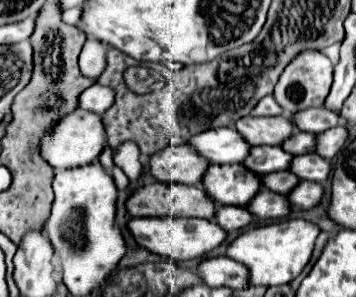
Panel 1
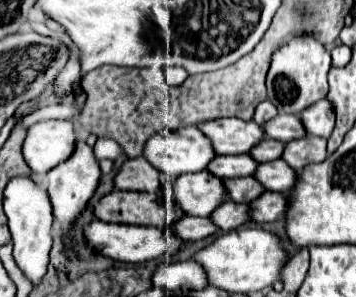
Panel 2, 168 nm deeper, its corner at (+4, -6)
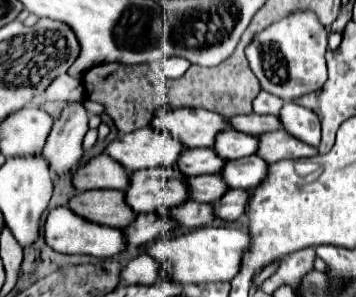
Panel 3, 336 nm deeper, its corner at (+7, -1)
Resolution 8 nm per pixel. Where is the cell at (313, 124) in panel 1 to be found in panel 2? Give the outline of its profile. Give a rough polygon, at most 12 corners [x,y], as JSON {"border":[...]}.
{"border":[[275,116],[265,124],[269,138],[279,142],[307,136],[301,118]]}

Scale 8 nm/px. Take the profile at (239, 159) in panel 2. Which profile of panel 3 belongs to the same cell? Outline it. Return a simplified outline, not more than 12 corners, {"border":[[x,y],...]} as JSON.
{"border":[[184,149],[176,169],[190,175],[218,173],[224,161],[212,149]]}

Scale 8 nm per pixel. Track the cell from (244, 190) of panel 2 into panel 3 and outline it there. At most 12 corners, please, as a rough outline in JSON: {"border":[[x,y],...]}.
{"border":[[218,175],[186,177],[188,199],[210,203],[228,189]]}

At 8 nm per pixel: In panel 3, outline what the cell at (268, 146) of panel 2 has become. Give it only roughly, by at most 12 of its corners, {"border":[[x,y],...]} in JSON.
{"border":[[236,129],[216,135],[220,159],[240,159],[256,153],[256,137]]}

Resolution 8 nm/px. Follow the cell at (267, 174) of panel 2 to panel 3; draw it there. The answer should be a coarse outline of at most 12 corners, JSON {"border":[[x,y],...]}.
{"border":[[260,157],[226,161],[218,175],[230,189],[250,191],[266,177]]}

